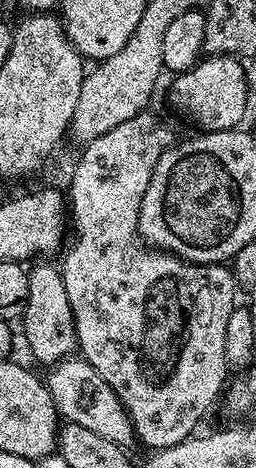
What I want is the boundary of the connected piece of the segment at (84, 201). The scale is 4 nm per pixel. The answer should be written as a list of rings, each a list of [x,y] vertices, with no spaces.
[[[147,110],[136,114],[136,118],[128,118],[128,122],[120,122],[120,126],[112,126],[112,130],[108,130],[108,134],[100,134],[100,138],[89,141],[83,147],[86,149],[83,150],[82,157],[79,158],[78,165],[75,166],[74,173],[70,176],[70,196],[68,192],[68,216],[72,221],[74,241],[71,244],[69,241],[65,245],[64,251],[61,253],[63,256],[62,260],[60,259],[60,267],[64,290],[68,290],[68,306],[72,306],[72,318],[81,359],[87,360],[96,370],[96,374],[100,374],[100,378],[104,378],[104,382],[108,382],[108,386],[112,386],[112,390],[116,390],[120,402],[130,416],[137,443],[139,445],[147,444],[150,450],[157,450],[176,446],[195,435],[197,428],[194,427],[201,422],[202,415],[217,400],[219,403],[220,397],[223,395],[228,383],[224,338],[228,327],[228,314],[232,314],[232,310],[236,306],[236,300],[234,300],[236,285],[234,273],[225,263],[190,264],[178,256],[172,256],[168,252],[147,246],[138,234],[140,202],[144,198],[144,190],[148,190],[148,182],[152,182],[152,170],[156,170],[156,162],[160,162],[160,154],[164,154],[164,150],[176,140],[176,136],[170,133],[169,126],[152,113],[153,111]]]

